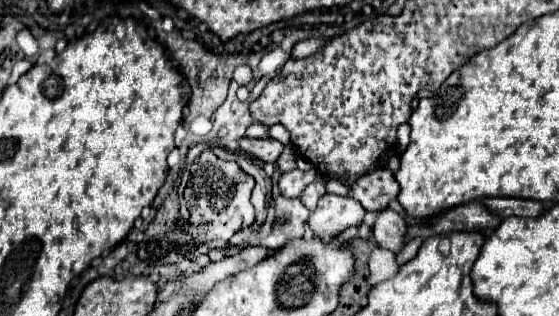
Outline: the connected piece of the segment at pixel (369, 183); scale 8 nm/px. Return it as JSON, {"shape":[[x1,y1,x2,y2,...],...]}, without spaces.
{"shape":[[375,169,359,177,351,187,353,199,357,199,367,211,383,211,391,199,397,197,399,185,387,169]]}

